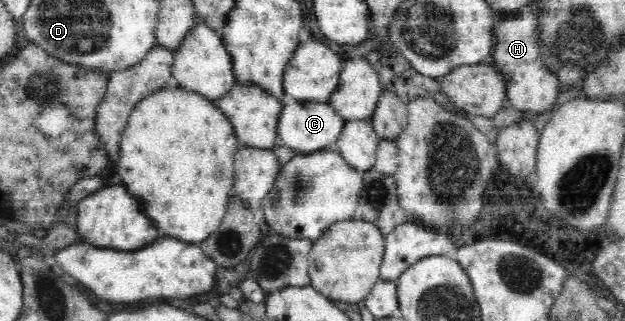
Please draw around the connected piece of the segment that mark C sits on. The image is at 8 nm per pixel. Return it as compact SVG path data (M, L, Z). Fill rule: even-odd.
M287 100L283 104L282 114L278 122L278 134L281 142L293 150L299 152L317 152L317 150L325 150L333 147L337 137L341 134L342 128L345 126L346 120L343 119L336 110L327 103L303 104L300 101Z

